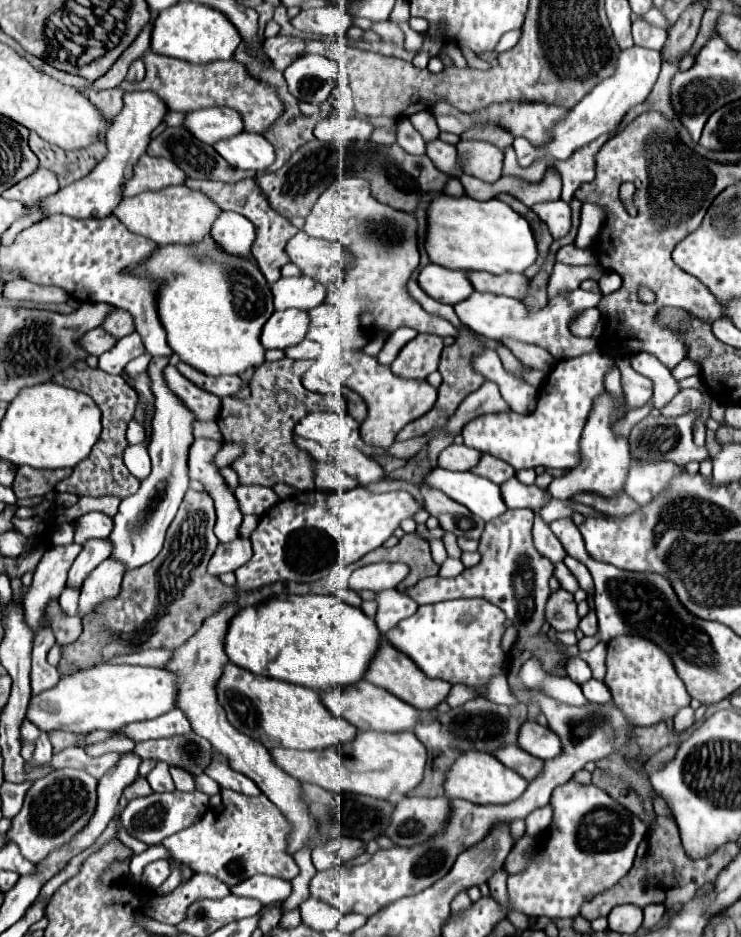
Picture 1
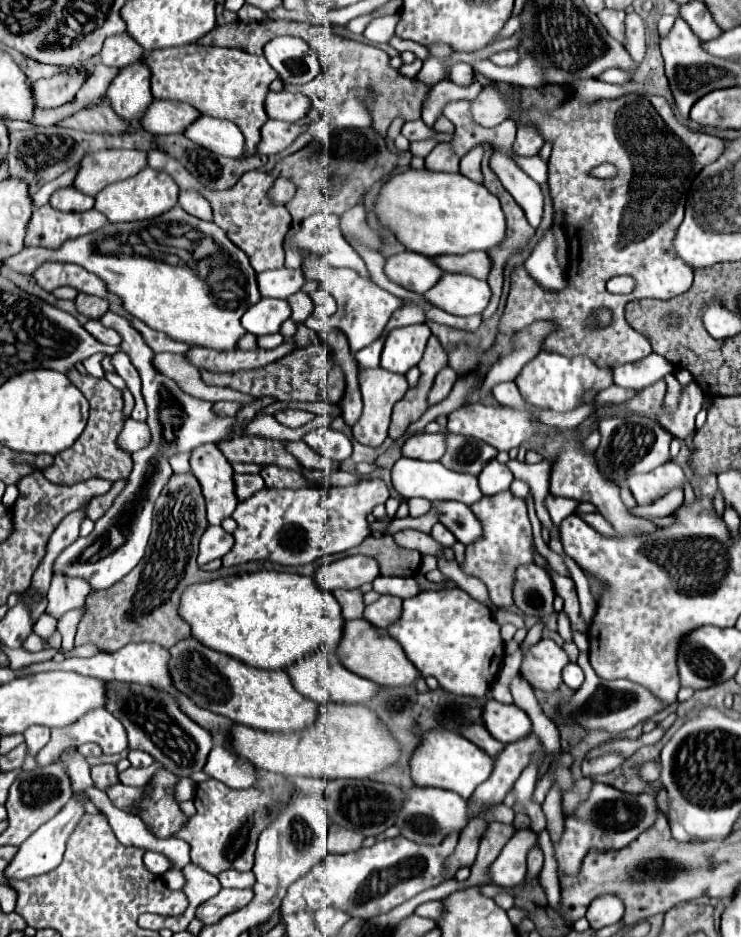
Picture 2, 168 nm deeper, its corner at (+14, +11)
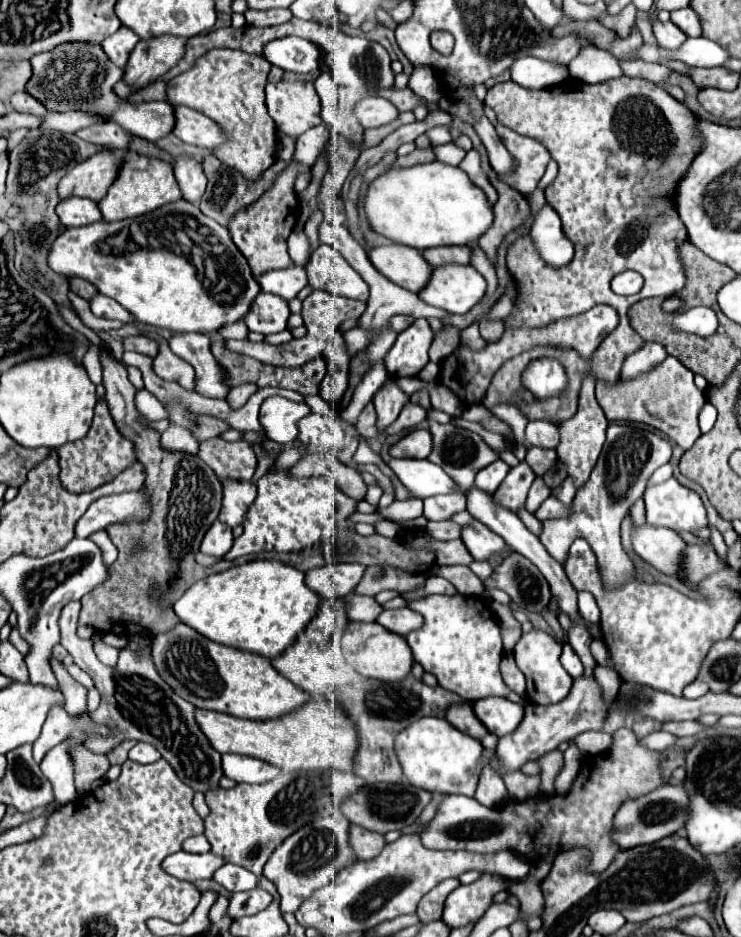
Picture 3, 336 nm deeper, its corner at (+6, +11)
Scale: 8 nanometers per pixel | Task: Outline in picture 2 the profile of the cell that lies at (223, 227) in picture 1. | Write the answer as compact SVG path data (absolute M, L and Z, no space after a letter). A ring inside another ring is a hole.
M181 189L179 193L179 205L193 217L199 217L199 219L213 219L213 213L211 213L211 205L209 201L199 193L199 191L193 191L193 189Z

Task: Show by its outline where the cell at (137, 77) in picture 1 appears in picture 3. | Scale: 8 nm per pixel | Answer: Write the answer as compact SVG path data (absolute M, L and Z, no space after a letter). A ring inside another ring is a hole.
M121 27L117 33L113 33L111 37L107 37L103 41L103 51L107 53L107 57L117 65L117 67L125 67L133 47L139 43L139 35L129 31L127 27Z

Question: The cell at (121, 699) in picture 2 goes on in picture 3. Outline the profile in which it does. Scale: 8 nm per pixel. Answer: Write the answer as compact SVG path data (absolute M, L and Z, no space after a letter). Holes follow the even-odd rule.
M71 601L63 607L59 617L59 629L61 629L61 645L73 655L73 661L91 675L95 681L97 691L101 693L101 705L97 711L91 713L91 721L95 725L107 725L111 735L109 737L97 737L89 735L89 741L85 747L93 753L107 753L125 739L145 741L151 743L163 759L175 769L179 779L189 785L193 791L209 791L219 785L219 779L223 777L221 771L221 755L211 747L205 733L199 729L195 721L195 707L193 703L187 703L181 699L159 675L153 667L151 659L133 657L127 649L123 649L121 661L115 667L105 667L93 653L93 645L89 641L81 641L77 637L77 619L79 619L81 603Z

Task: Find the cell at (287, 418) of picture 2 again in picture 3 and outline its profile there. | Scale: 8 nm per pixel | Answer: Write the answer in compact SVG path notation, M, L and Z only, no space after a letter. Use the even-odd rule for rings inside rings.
M269 397L261 405L259 421L265 427L267 437L283 445L297 439L297 423L309 413L311 409L307 403L295 403L283 397Z

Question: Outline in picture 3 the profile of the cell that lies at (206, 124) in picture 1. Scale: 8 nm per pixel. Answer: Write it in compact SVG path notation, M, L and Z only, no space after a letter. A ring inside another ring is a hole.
M63 43L49 53L31 57L33 77L27 83L27 91L37 97L49 111L71 111L81 109L97 115L105 115L119 123L127 133L157 141L169 135L175 127L175 107L167 101L149 101L131 105L113 95L113 85L123 77L123 69L113 65L99 45L85 43Z

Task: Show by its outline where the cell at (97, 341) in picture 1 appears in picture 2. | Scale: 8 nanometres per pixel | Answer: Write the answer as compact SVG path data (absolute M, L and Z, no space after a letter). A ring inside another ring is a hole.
M97 319L85 323L83 327L85 327L89 333L93 333L95 339L99 339L99 341L105 343L105 345L117 345L117 343L121 343L121 335L119 335L117 331L113 331L113 329L103 327L101 321L97 321Z

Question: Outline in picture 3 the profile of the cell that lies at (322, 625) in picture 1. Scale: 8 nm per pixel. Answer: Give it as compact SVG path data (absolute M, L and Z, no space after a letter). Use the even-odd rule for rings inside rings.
M251 561L193 583L173 609L185 625L207 639L273 659L305 631L321 605L321 597L305 585L303 575L279 561Z

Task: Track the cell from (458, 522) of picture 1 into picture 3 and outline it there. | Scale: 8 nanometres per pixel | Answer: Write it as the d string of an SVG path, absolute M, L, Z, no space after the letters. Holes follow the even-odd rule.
M477 519L463 527L461 539L463 539L465 547L469 549L469 553L473 555L473 559L477 559L477 561L485 561L491 555L505 549L505 541Z

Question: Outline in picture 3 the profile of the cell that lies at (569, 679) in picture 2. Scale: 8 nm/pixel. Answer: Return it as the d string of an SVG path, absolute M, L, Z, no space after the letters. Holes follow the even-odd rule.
M565 643L563 645L563 655L561 655L561 665L565 667L565 671L573 677L573 679L577 679L577 677L581 677L583 675L583 663L579 661L579 657L577 657L577 653L569 647L569 643Z

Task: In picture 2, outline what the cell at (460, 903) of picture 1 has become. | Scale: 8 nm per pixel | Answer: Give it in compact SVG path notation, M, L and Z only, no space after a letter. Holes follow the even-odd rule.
M471 819L471 823L463 829L463 833L459 835L459 845L453 853L453 857L447 859L447 869L451 871L451 877L455 875L455 871L459 867L469 867L473 865L475 857L477 857L477 849L479 849L479 841L481 841L481 833L485 829L485 823L481 819Z

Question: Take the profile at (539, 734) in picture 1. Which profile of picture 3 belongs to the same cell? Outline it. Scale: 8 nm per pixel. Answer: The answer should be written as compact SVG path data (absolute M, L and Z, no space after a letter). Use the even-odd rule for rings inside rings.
M487 697L473 703L473 711L481 719L481 723L489 729L489 733L503 737L517 729L523 721L523 705L513 703L503 697Z

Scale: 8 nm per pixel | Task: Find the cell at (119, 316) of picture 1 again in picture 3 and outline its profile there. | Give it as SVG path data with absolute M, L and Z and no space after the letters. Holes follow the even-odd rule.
M71 277L69 279L69 287L71 287L71 291L75 291L77 295L81 295L83 299L87 299L87 301L91 301L99 291L97 291L97 287L93 287L89 281L85 281L85 279L79 279L79 277Z

